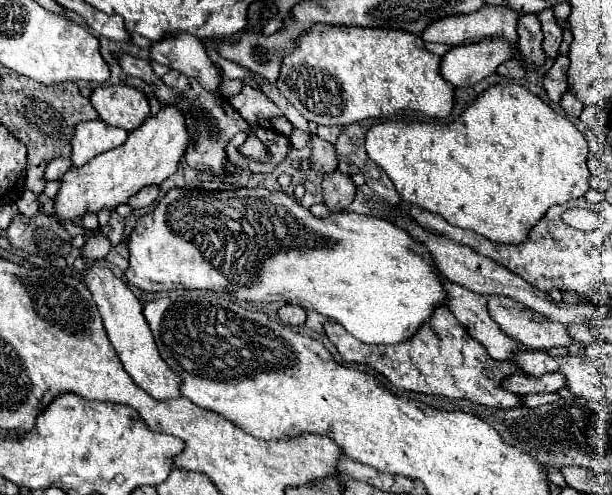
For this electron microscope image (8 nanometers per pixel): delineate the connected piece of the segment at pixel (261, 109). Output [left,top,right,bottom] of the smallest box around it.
[231,83,283,127]

